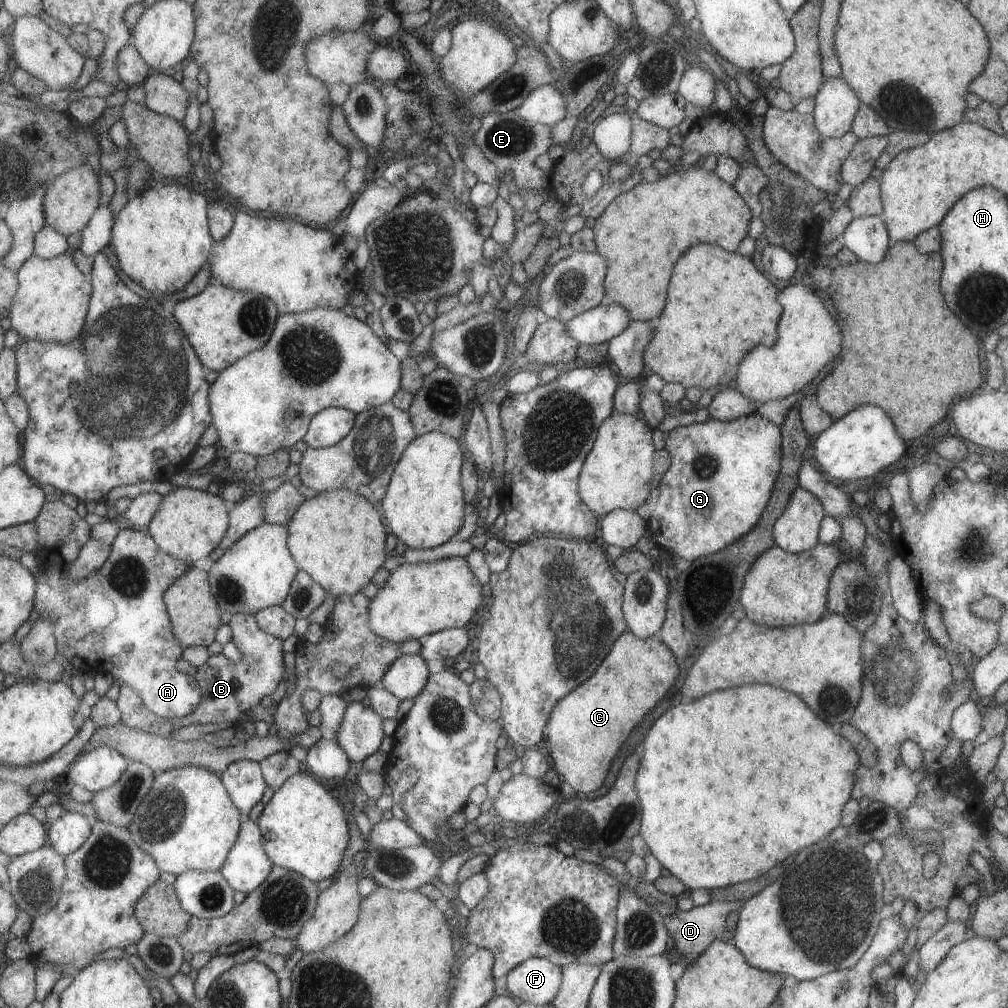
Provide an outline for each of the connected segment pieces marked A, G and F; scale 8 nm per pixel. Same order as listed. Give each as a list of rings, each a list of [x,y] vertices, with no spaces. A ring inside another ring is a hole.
[[[61,499],[56,501],[46,502],[46,506],[43,507],[41,514],[38,516],[37,520],[38,529],[40,530],[39,544],[40,547],[37,549],[38,556],[44,557],[47,556],[47,560],[51,562],[49,564],[49,570],[47,572],[37,572],[36,577],[38,580],[38,593],[35,597],[36,610],[39,613],[39,616],[51,616],[54,620],[54,631],[56,634],[56,639],[58,642],[58,652],[59,657],[65,664],[70,665],[73,669],[83,673],[85,675],[95,672],[104,672],[111,674],[112,678],[119,681],[119,685],[127,685],[132,689],[135,689],[137,696],[140,696],[141,702],[144,706],[151,710],[154,715],[157,715],[161,719],[172,719],[172,718],[183,718],[185,715],[191,714],[193,709],[197,706],[200,701],[200,690],[196,680],[188,674],[182,673],[176,669],[175,663],[177,660],[182,658],[182,646],[179,641],[176,640],[175,635],[172,633],[171,623],[166,611],[165,603],[163,602],[162,596],[165,592],[165,589],[178,577],[186,571],[186,564],[183,561],[177,560],[175,557],[169,556],[167,553],[160,551],[158,546],[153,542],[151,536],[147,532],[133,530],[131,528],[119,529],[117,536],[112,540],[110,544],[110,553],[107,557],[107,560],[103,563],[103,566],[98,571],[95,571],[92,575],[85,577],[80,581],[72,581],[70,579],[70,568],[73,566],[73,562],[78,558],[78,552],[81,550],[83,543],[86,542],[89,536],[89,525],[85,524],[75,510],[67,507],[65,502],[62,502]],[[57,556],[61,556],[62,561],[62,572],[57,572]]]
[[[749,413],[733,420],[723,421],[709,418],[702,423],[692,423],[688,426],[677,426],[664,434],[665,443],[664,449],[669,455],[669,468],[660,476],[660,487],[658,500],[652,504],[650,510],[650,517],[647,520],[646,528],[647,534],[653,537],[653,541],[656,543],[658,549],[666,549],[672,555],[677,554],[685,560],[695,560],[697,557],[707,556],[725,548],[733,541],[739,540],[742,536],[745,536],[759,520],[767,501],[769,500],[775,479],[777,478],[780,469],[780,456],[781,456],[781,441],[780,428],[775,426],[770,420],[762,417],[759,413]]]
[[[543,957],[525,959],[506,975],[508,994],[534,1005],[550,1003],[562,981],[561,969]]]

